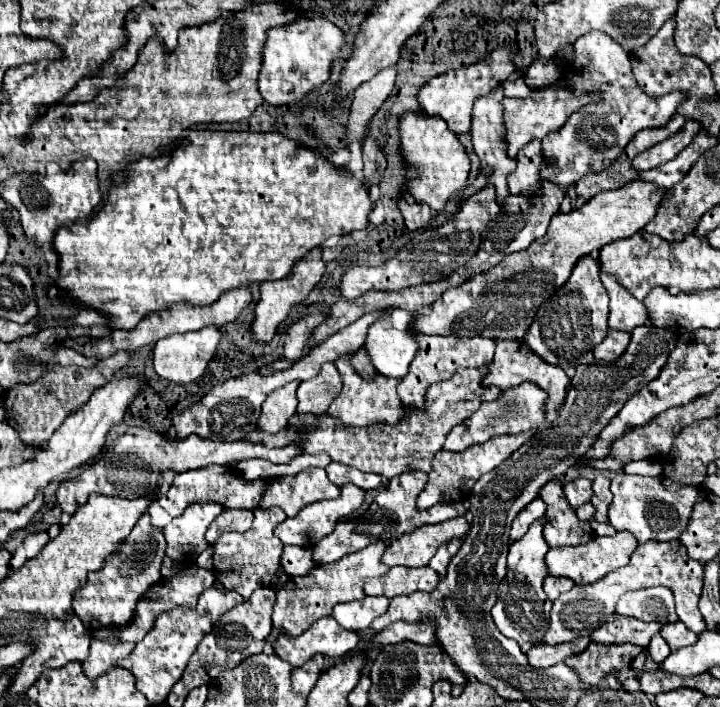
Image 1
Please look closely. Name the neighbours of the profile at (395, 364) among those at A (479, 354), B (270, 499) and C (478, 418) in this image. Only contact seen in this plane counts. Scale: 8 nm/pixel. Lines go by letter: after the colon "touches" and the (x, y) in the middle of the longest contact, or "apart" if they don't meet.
A: touches (414, 356)
B: apart
C: apart

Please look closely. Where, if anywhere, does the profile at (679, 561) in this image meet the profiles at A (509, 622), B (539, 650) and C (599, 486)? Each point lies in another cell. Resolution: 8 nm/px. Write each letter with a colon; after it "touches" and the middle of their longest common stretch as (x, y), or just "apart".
A: touches (548, 621)
B: touches (564, 642)
C: apart

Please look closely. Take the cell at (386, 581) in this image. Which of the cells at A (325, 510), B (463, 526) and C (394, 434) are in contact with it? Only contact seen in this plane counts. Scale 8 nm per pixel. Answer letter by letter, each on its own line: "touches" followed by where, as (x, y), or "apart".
A: apart
B: touches (408, 566)
C: apart

